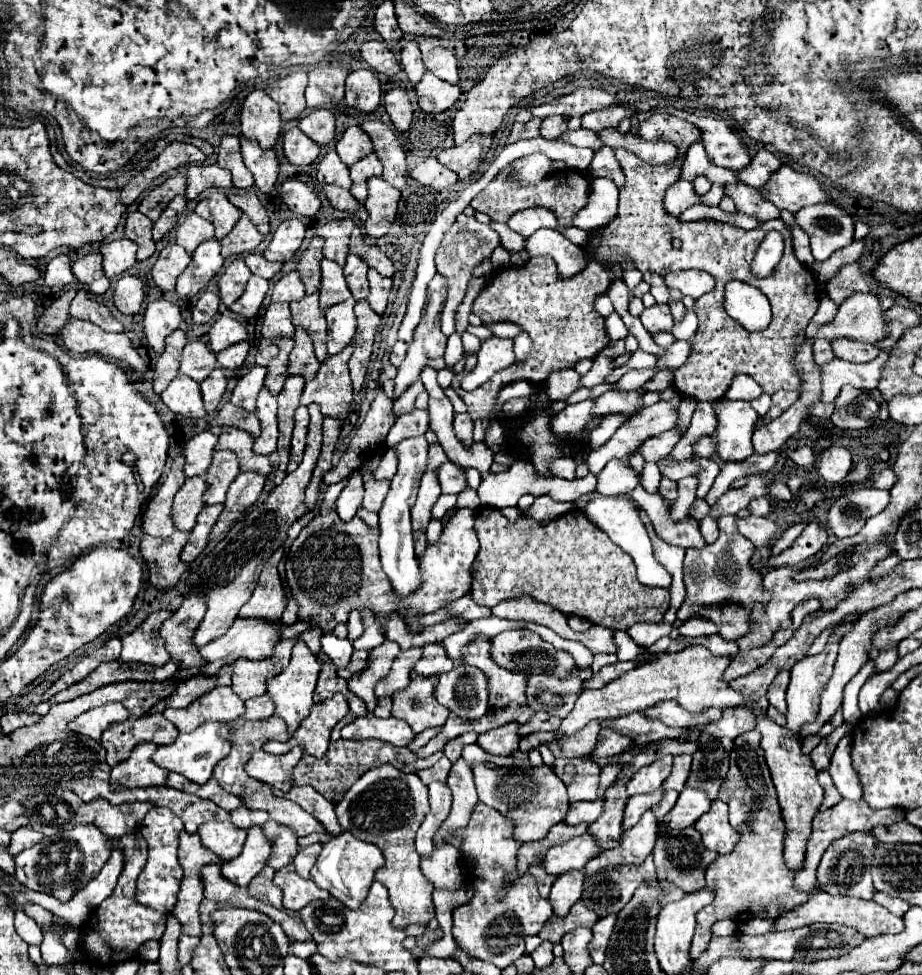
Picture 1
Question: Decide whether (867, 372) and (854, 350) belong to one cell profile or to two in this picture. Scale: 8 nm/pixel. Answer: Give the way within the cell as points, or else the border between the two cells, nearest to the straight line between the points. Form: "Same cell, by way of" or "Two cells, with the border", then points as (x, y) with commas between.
Two cells, with the border (835, 358), (843, 359), (844, 361), (849, 361), (857, 364), (869, 363), (870, 361), (876, 359), (876, 357), (878, 357), (878, 355), (883, 350)

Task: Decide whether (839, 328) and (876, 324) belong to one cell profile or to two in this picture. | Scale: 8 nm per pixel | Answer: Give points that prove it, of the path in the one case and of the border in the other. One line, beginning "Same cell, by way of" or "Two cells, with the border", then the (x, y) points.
Same cell, by way of (858, 326)

